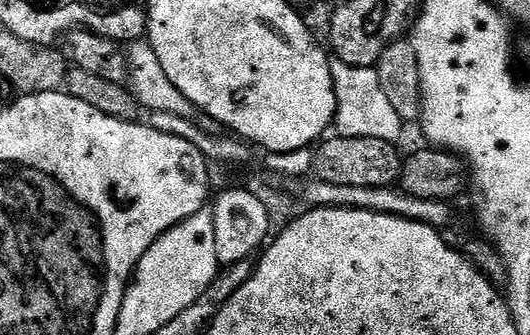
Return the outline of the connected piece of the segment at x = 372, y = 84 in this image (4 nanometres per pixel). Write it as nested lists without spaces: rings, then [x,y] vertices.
[[[332,57],[331,75],[337,96],[334,125],[343,129],[340,131],[356,138],[372,138],[396,144],[402,143],[405,123],[397,114],[396,109],[392,107],[392,102],[385,96],[385,91],[381,88],[381,79],[375,68],[370,66],[357,68],[353,64],[345,64],[341,59]]]

